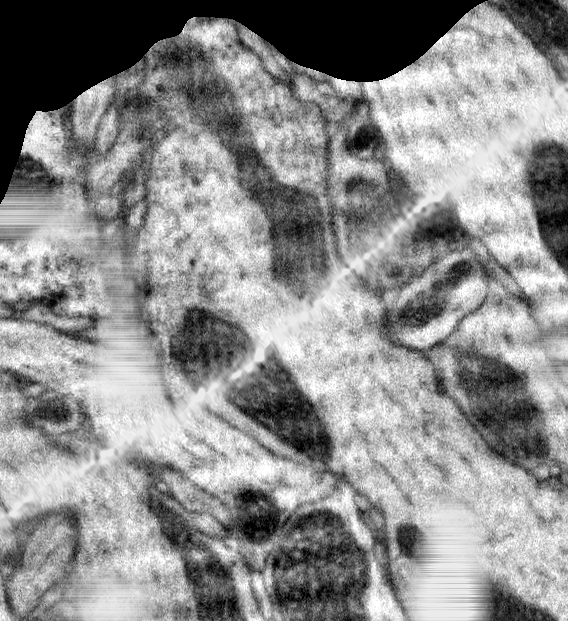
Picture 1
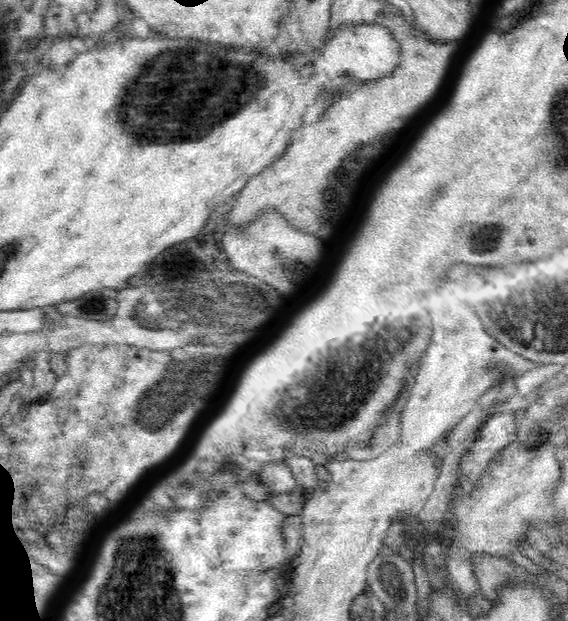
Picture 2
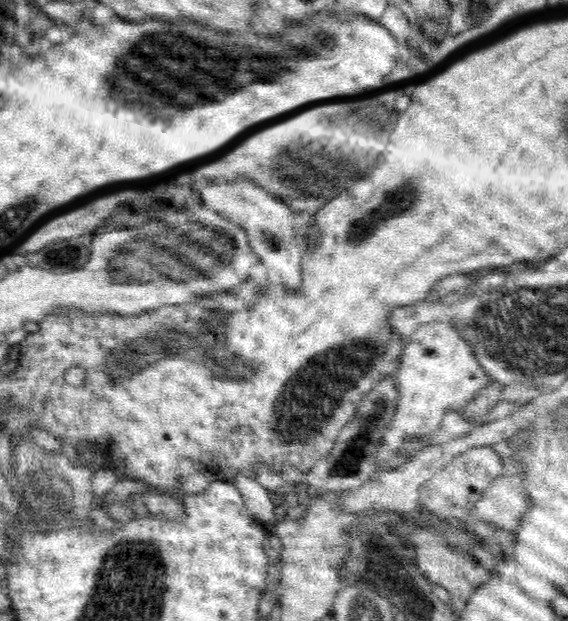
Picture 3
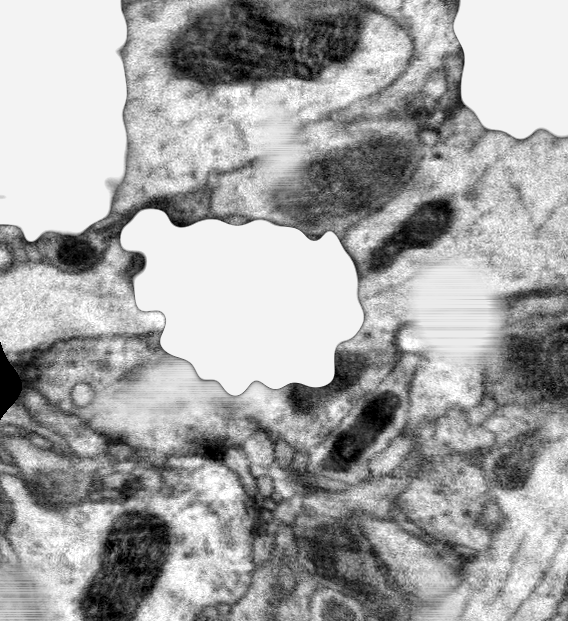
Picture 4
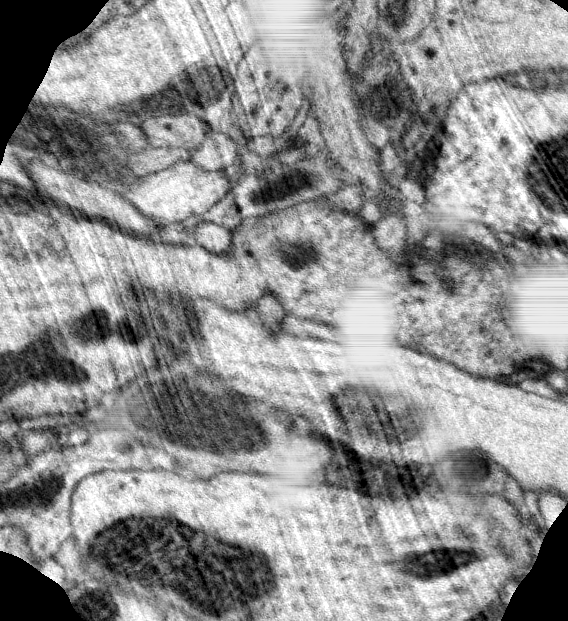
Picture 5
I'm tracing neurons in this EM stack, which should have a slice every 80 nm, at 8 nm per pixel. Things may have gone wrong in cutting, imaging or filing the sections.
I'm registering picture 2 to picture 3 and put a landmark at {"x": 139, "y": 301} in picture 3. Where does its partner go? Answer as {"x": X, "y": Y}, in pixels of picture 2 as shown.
{"x": 169, "y": 346}

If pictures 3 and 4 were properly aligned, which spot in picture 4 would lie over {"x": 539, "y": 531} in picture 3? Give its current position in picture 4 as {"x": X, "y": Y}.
{"x": 523, "y": 549}

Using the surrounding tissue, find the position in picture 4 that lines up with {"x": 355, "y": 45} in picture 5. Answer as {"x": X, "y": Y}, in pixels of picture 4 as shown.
{"x": 372, "y": 577}

